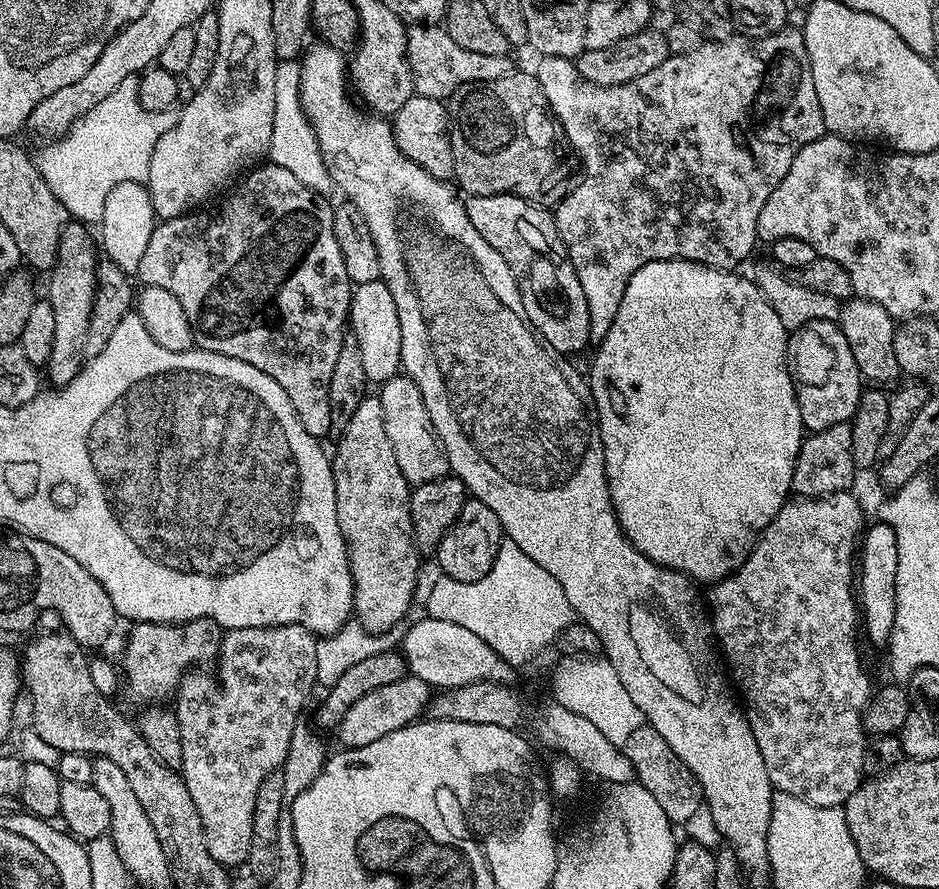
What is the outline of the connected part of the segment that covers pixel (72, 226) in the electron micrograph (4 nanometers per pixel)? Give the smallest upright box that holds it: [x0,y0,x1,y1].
[46,222,98,389]

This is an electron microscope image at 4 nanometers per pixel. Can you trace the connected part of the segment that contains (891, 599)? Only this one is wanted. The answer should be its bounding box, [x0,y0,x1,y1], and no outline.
[858,523,898,645]

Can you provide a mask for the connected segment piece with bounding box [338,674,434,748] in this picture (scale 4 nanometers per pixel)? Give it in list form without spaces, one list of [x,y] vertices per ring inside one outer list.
[[[405,674],[398,682],[390,682],[386,686],[378,686],[370,690],[370,694],[362,694],[350,710],[346,710],[346,718],[342,718],[338,735],[344,748],[370,746],[370,742],[378,742],[378,738],[386,738],[386,734],[394,734],[394,730],[402,730],[408,724],[417,723],[427,713],[428,702],[434,695],[422,678]]]

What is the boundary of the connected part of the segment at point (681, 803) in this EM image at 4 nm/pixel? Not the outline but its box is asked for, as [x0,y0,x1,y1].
[622,726,704,826]

